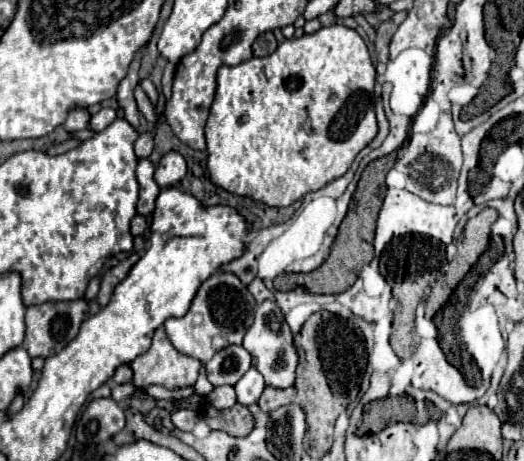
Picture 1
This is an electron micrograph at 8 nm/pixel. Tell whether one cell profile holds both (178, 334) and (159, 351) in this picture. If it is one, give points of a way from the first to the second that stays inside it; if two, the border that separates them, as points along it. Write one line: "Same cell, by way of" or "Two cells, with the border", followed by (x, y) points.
Two cells, with the border (164, 326), (169, 341), (171, 341), (173, 347), (179, 353), (199, 359), (204, 364)

